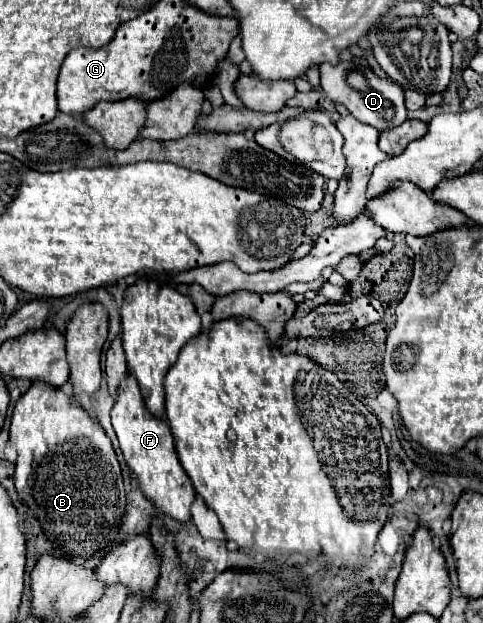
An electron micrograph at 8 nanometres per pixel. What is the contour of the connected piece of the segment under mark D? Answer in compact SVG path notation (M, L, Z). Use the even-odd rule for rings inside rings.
M354 58L354 62L340 62L340 64L330 64L324 62L320 64L320 80L322 80L322 90L328 94L328 98L342 102L350 114L356 114L356 118L360 118L362 122L382 130L390 130L400 126L406 120L406 108L404 108L404 90L394 84L388 78L378 78L368 66L358 64L358 58ZM350 70L362 70L362 82L350 84L348 74Z

